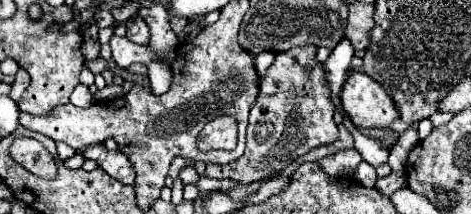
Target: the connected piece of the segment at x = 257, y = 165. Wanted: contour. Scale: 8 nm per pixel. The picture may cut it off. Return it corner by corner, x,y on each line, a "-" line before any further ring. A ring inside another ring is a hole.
296,46
276,56
260,82
260,94
250,110
244,156
226,166
206,164
208,178
230,178
240,184
262,182
282,172
294,158
304,156
310,148
330,144
338,138
338,126
332,120
336,106
330,96
324,64
316,60
316,52
318,46

